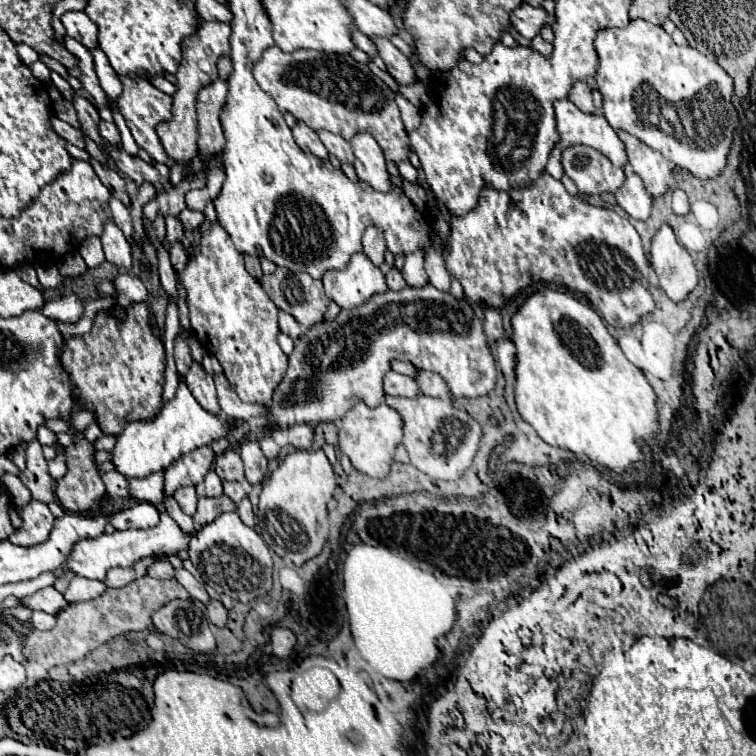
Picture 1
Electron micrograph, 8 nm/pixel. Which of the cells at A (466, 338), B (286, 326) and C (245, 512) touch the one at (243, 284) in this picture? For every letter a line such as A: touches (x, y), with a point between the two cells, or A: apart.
A: touches (279, 381)
B: touches (278, 321)
C: apart

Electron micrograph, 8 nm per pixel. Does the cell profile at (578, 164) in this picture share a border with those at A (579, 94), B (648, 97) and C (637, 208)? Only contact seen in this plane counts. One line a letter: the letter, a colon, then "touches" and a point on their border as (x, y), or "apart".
A: apart
B: apart
C: touches (622, 182)

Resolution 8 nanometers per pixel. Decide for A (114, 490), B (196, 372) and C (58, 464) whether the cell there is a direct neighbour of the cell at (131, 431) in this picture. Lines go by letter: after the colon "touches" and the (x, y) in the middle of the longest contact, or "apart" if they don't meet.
A: touches (120, 473)
B: touches (198, 402)
C: apart

